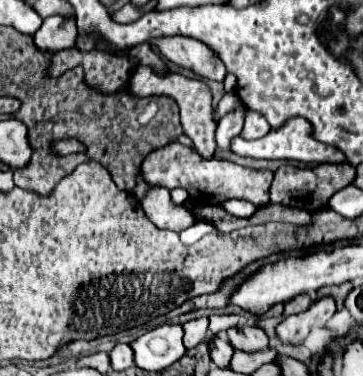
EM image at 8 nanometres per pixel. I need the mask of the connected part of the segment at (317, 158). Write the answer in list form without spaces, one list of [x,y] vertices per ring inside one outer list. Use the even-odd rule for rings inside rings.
[[[291,117],[285,121],[285,127],[271,129],[265,137],[257,141],[233,141],[231,151],[243,157],[255,157],[255,159],[295,159],[301,163],[341,163],[345,161],[343,153],[339,149],[333,149],[331,145],[325,145],[313,137],[313,127],[307,119]]]

